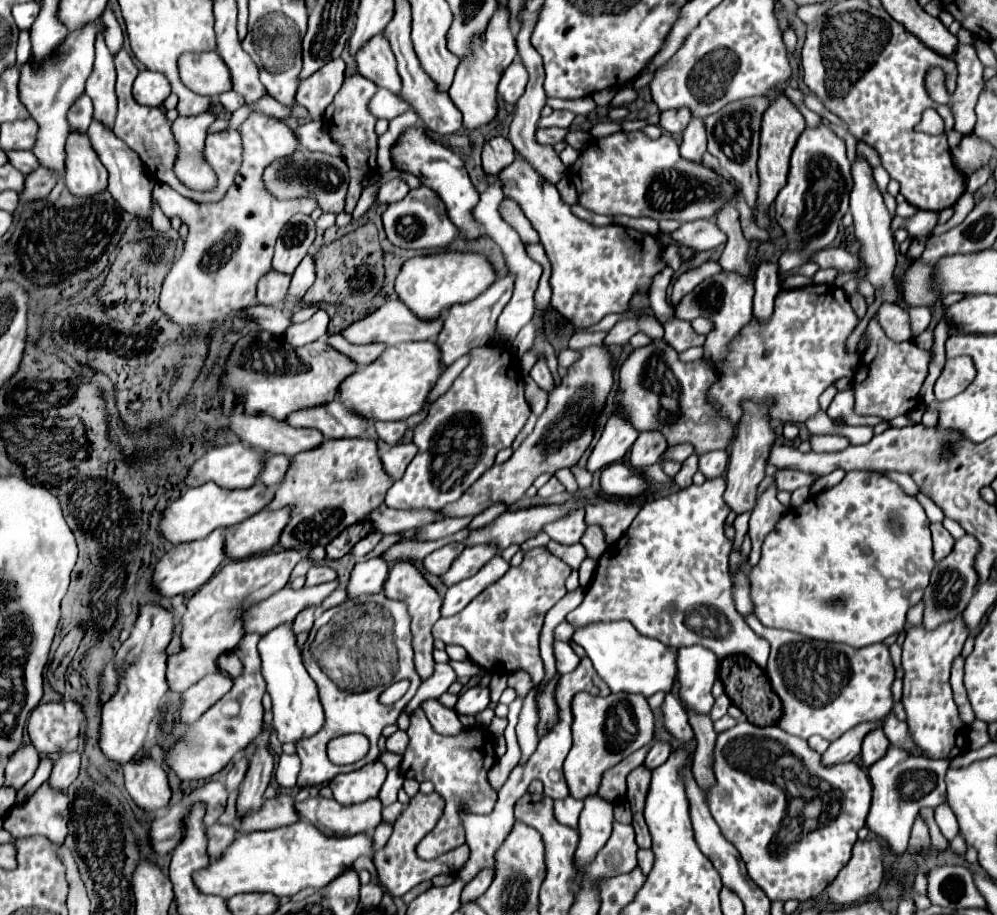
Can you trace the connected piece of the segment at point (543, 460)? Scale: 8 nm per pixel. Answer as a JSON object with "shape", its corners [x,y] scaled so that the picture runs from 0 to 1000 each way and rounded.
{"shape":[[[589,378],[581,383],[581,393],[569,402],[563,420],[551,428],[549,446],[539,457],[535,472],[515,494],[507,507],[496,507],[462,542],[462,546],[444,555],[446,564],[476,564],[486,555],[505,549],[509,553],[523,546],[529,533],[543,518],[557,518],[563,511],[573,511],[591,490],[597,474],[597,459],[607,446],[609,433],[615,424],[615,387],[607,378]]]}

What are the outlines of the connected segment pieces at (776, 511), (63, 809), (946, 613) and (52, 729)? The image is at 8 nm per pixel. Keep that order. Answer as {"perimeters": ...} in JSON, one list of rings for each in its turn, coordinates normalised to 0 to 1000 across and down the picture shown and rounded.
{"perimeters":[[[[777,527],[771,529],[771,533],[763,540],[759,540],[759,549],[757,549],[757,555],[753,560],[753,566],[751,566],[751,588],[753,588],[753,595],[755,595],[755,601],[753,601],[753,608],[751,608],[751,619],[759,619],[761,612],[763,612],[763,595],[767,590],[767,586],[777,577],[777,573],[781,570],[781,566],[787,562],[789,553],[785,553],[781,546],[779,546],[779,533],[777,533]]],[[[43,855],[29,874],[9,883],[9,887],[3,894],[3,905],[7,909],[11,909],[15,916],[41,911],[41,914],[47,914],[55,922],[63,922],[63,918],[67,914],[67,898],[69,898],[69,872],[67,872],[67,868],[63,863],[55,863],[49,855]]],[[[968,584],[958,592],[956,603],[952,608],[948,608],[944,614],[940,614],[940,619],[934,625],[934,636],[926,651],[928,667],[926,667],[924,684],[928,689],[938,689],[942,682],[960,675],[968,667],[968,662],[976,654],[980,636],[982,636],[982,627],[978,623],[978,608],[982,605],[982,601],[984,601],[982,590],[974,584]]],[[[77,767],[39,769],[29,783],[27,800],[41,824],[53,824],[79,804],[81,787],[83,776]]]]}

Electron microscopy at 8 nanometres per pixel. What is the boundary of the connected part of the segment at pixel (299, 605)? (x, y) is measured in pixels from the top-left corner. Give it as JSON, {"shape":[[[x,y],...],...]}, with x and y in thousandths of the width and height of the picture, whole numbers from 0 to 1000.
{"shape":[[[340,634],[326,636],[320,640],[312,643],[284,643],[282,647],[274,649],[272,654],[256,660],[246,669],[246,691],[258,691],[258,693],[268,693],[274,686],[294,680],[296,673],[310,664],[316,662],[320,664],[322,658],[340,640]]]}

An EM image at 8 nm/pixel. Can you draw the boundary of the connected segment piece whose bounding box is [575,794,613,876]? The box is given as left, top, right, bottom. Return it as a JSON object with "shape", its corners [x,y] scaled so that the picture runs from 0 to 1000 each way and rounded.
{"shape":[[[589,870],[587,881],[581,892],[581,927],[579,927],[579,949],[583,957],[583,946],[593,940],[599,929],[611,918],[613,914],[613,901],[615,901],[615,879],[597,870]]]}

